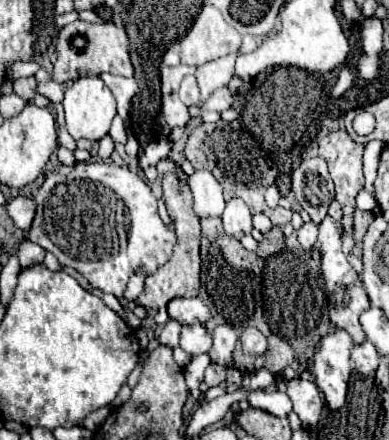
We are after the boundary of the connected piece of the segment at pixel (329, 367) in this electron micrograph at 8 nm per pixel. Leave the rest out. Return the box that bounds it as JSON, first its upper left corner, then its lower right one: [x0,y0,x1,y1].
[313,330,351,410]

